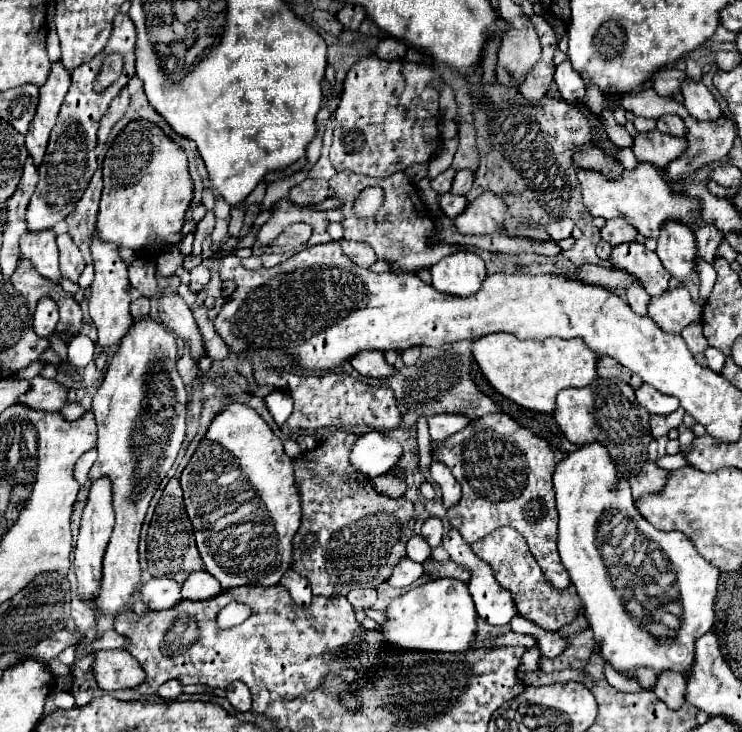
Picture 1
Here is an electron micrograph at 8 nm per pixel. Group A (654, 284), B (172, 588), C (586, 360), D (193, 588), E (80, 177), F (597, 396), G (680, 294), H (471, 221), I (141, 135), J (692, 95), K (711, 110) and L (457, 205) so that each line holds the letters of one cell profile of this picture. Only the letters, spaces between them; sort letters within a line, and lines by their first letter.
A
B
C
D
E
F
G
H
I
J K
L

